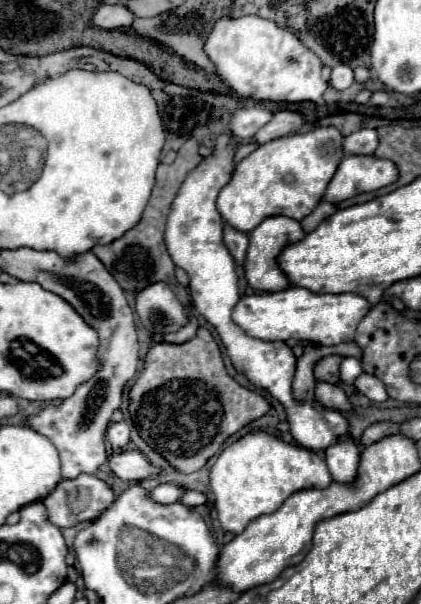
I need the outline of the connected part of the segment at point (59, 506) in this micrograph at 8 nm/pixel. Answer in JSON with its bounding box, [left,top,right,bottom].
[46,474,112,526]

